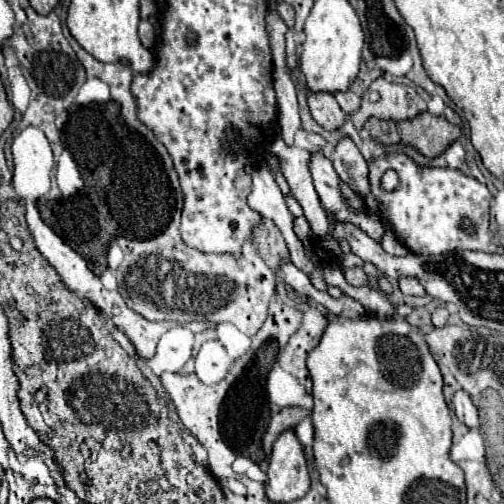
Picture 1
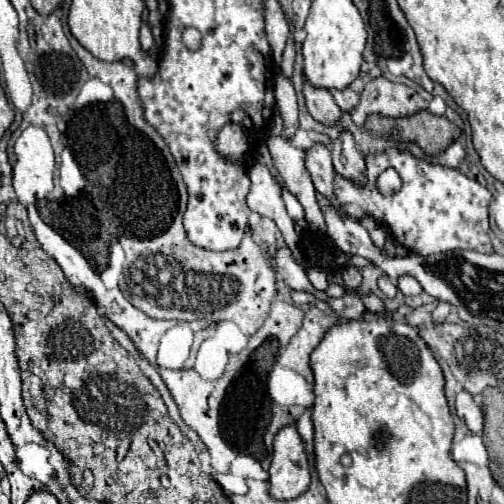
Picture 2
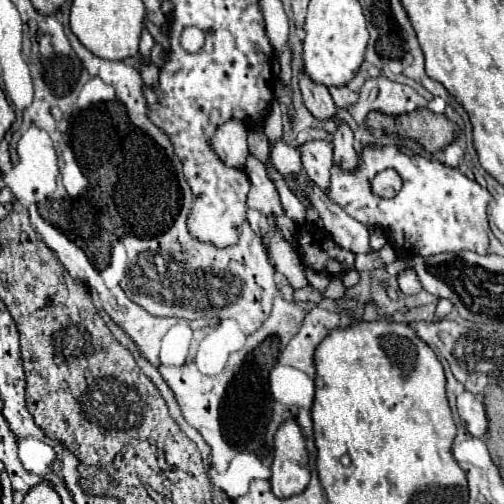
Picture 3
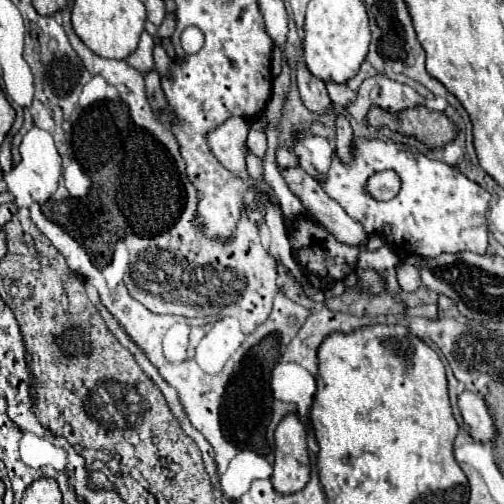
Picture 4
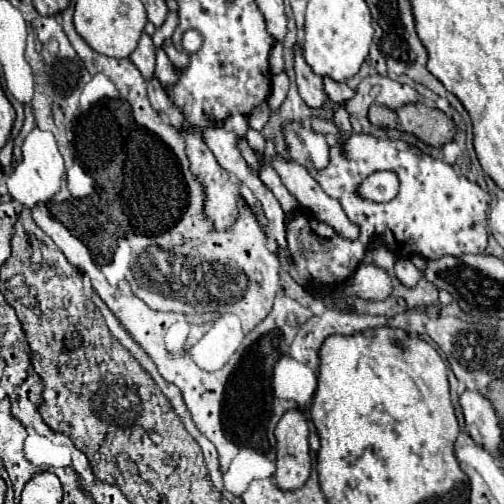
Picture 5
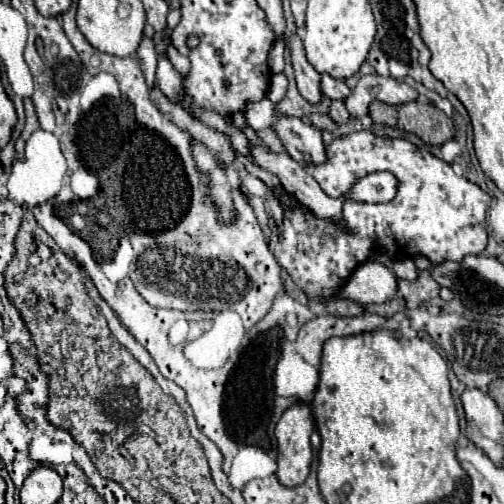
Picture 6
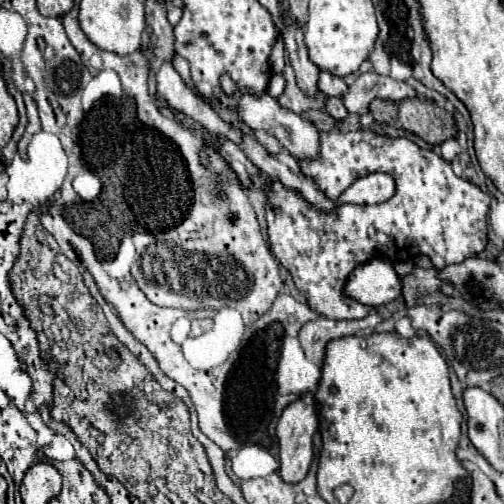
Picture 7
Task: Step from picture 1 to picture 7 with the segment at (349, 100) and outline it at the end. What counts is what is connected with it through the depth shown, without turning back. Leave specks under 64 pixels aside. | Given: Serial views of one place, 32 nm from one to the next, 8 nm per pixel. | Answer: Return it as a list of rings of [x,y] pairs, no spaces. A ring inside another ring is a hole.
[[[320,72],[320,80],[318,80],[318,88],[326,94],[326,96],[338,96],[342,98],[344,92],[348,92],[348,86],[342,78],[332,76],[328,72]]]

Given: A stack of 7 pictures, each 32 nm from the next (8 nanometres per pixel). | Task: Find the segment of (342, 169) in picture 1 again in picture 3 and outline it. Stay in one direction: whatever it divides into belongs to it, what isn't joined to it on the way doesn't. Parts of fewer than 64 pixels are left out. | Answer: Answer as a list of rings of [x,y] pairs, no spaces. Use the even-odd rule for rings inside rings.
[[[338,124],[338,132],[332,140],[332,146],[334,146],[334,164],[340,164],[344,172],[352,172],[352,168],[360,164],[360,154],[354,146],[352,130],[346,124]]]

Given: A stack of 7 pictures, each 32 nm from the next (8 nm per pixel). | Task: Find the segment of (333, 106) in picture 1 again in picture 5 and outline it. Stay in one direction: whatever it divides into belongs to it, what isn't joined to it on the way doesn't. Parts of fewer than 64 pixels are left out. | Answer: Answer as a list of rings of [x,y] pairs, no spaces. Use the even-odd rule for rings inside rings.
[[[296,48],[294,70],[296,70],[296,84],[298,84],[298,92],[300,92],[302,100],[304,100],[310,108],[324,108],[326,102],[328,102],[328,96],[324,96],[322,78],[316,76],[316,74],[310,70],[310,66],[304,62],[304,56],[302,56],[300,48]]]

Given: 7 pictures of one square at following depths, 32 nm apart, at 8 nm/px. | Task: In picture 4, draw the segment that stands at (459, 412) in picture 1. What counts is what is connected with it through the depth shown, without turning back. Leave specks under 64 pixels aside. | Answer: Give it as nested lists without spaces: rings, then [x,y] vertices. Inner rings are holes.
[[[464,390],[458,396],[458,408],[460,408],[460,414],[462,414],[464,424],[466,424],[464,428],[470,432],[470,436],[474,440],[492,444],[494,422],[492,422],[492,416],[488,412],[488,406],[486,406],[484,398],[480,394]]]

